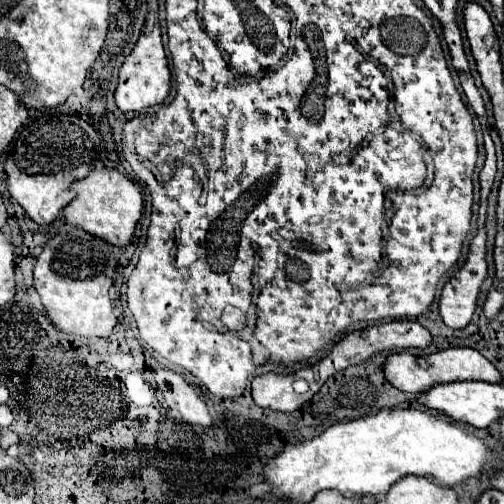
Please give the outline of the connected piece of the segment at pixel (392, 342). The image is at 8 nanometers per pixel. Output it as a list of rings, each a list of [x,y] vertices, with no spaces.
[[[388,322],[388,324],[380,324],[380,326],[372,326],[372,328],[364,328],[364,330],[356,330],[356,332],[350,332],[348,336],[344,336],[334,348],[332,352],[322,358],[318,362],[318,374],[320,374],[320,382],[324,384],[332,374],[348,368],[348,366],[354,366],[354,364],[362,364],[366,362],[368,358],[372,358],[374,354],[378,352],[384,352],[384,350],[406,350],[406,348],[428,348],[432,344],[432,334],[418,322]]]

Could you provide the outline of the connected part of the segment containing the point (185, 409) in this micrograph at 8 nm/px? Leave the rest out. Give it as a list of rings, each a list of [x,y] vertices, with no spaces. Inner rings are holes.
[[[156,370],[154,372],[156,386],[164,392],[166,404],[180,414],[180,418],[188,424],[198,424],[202,428],[212,426],[212,418],[208,414],[206,404],[198,398],[194,388],[184,380],[182,374],[172,370]]]

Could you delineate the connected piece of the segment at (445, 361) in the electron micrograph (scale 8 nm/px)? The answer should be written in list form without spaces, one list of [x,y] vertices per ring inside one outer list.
[[[448,348],[436,354],[428,354],[428,356],[414,356],[408,352],[392,354],[384,364],[384,374],[392,386],[410,394],[422,394],[434,388],[436,384],[446,384],[446,382],[464,382],[464,380],[502,382],[502,374],[494,368],[494,364],[488,362],[474,348]]]

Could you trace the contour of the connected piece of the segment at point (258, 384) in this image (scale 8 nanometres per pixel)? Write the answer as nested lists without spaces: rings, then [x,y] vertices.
[[[308,365],[302,370],[290,373],[290,376],[280,376],[280,374],[258,376],[252,380],[252,398],[260,408],[270,408],[278,412],[294,412],[316,394],[312,392],[312,378],[316,380],[313,370],[316,372],[316,366],[312,368],[311,365]]]

